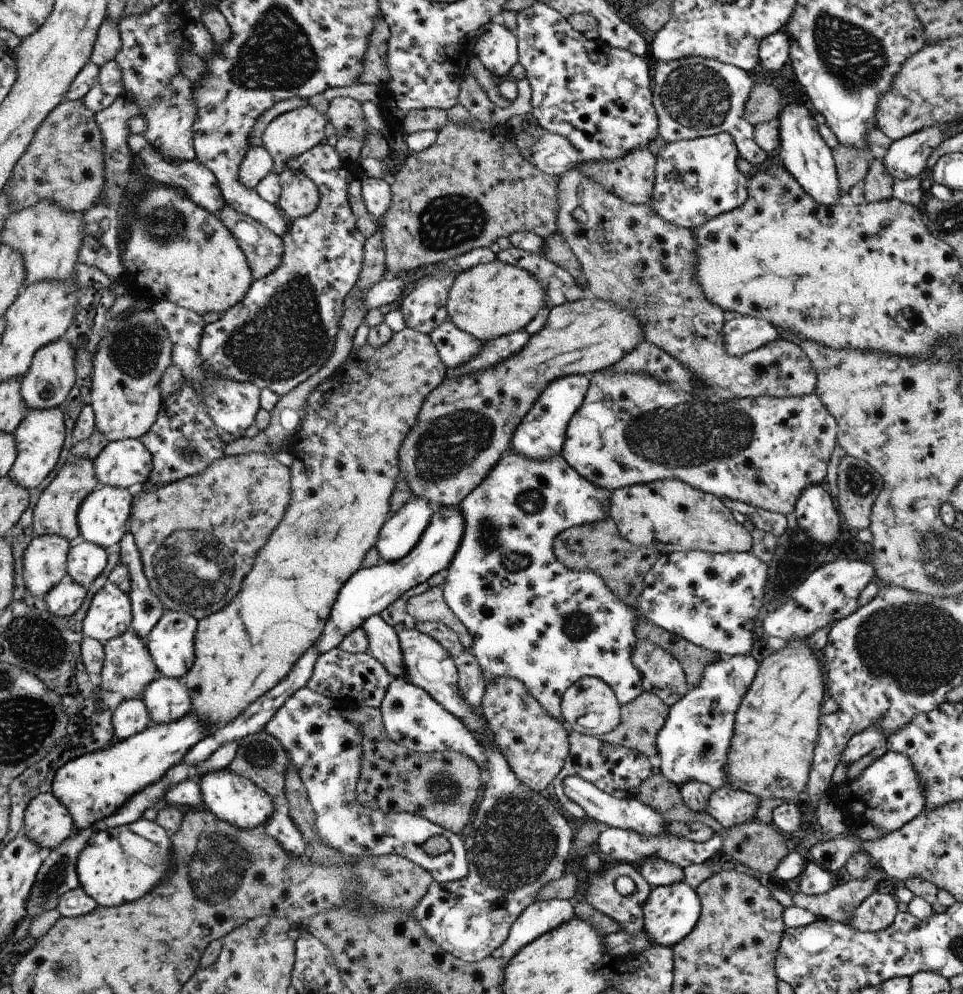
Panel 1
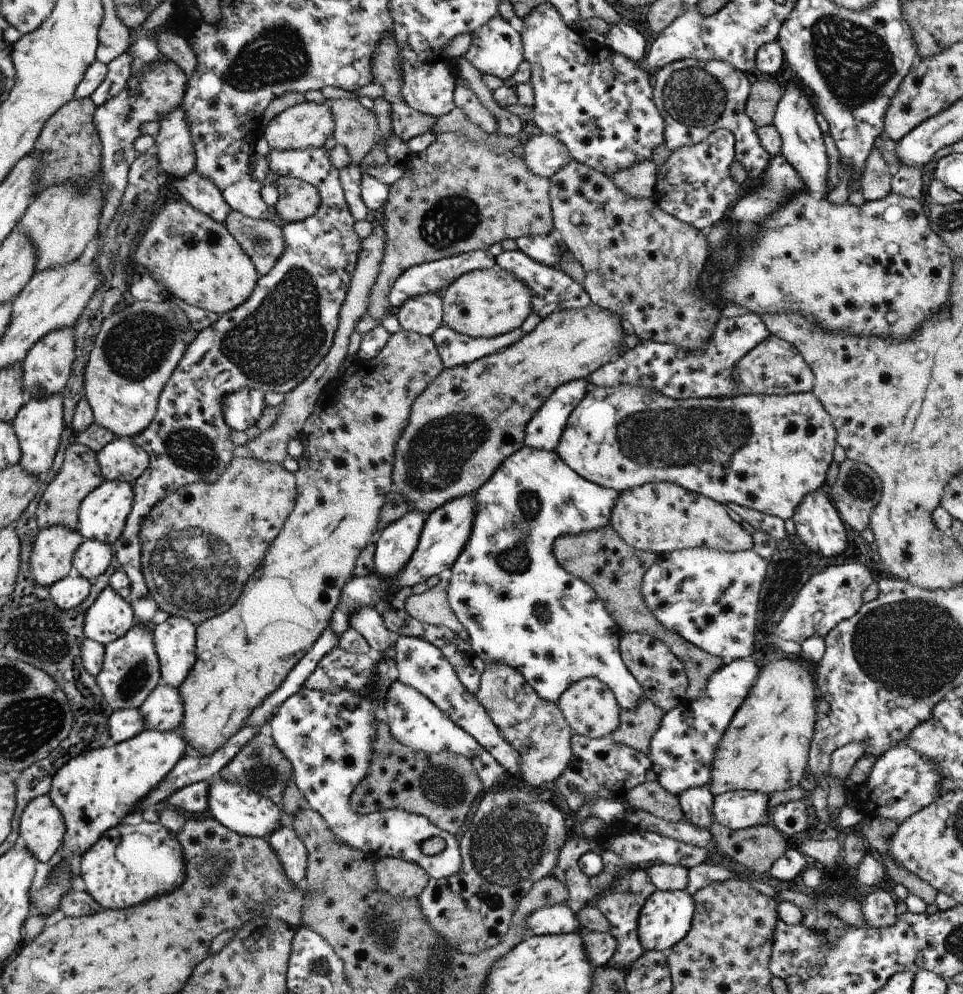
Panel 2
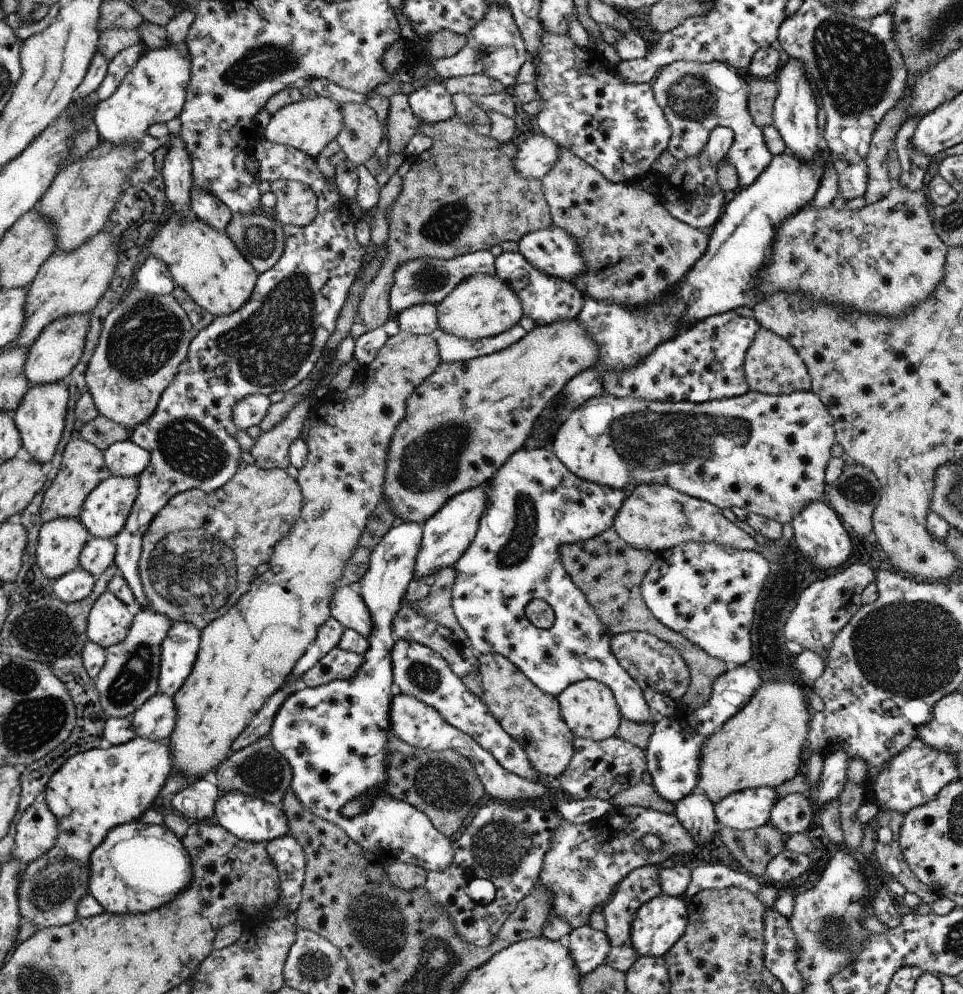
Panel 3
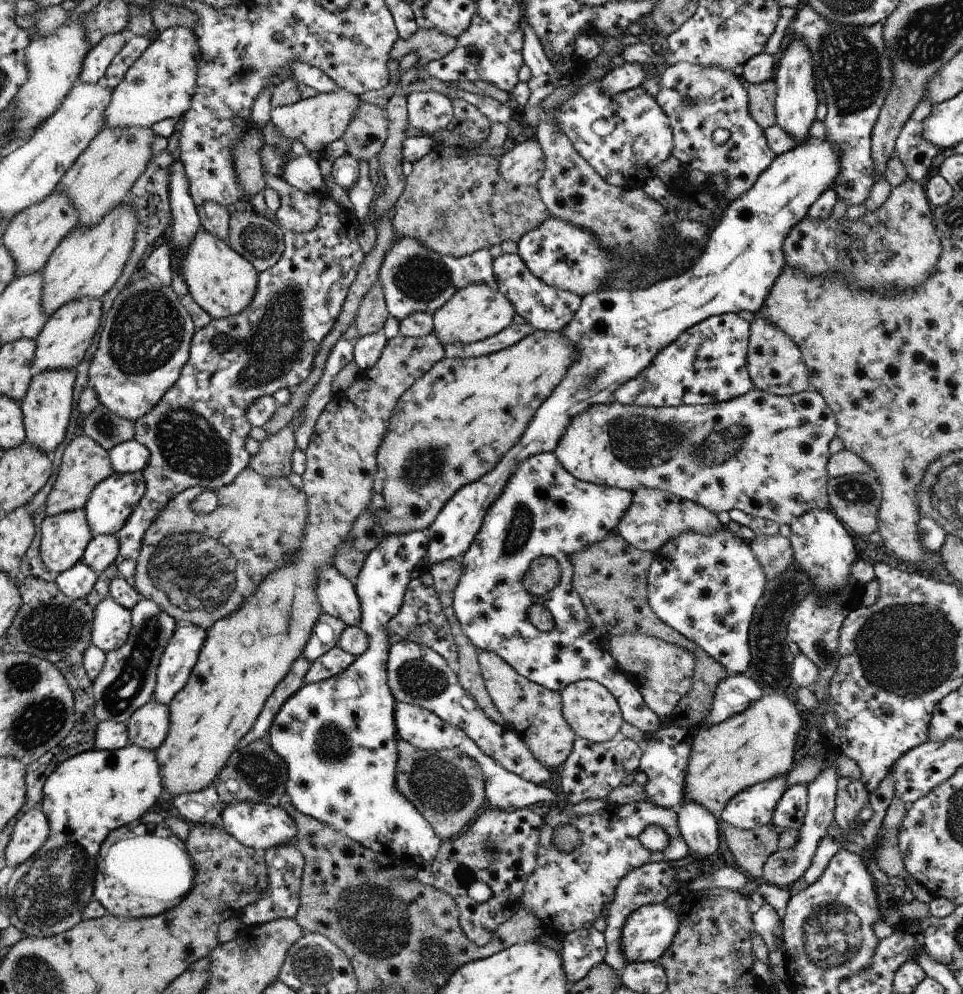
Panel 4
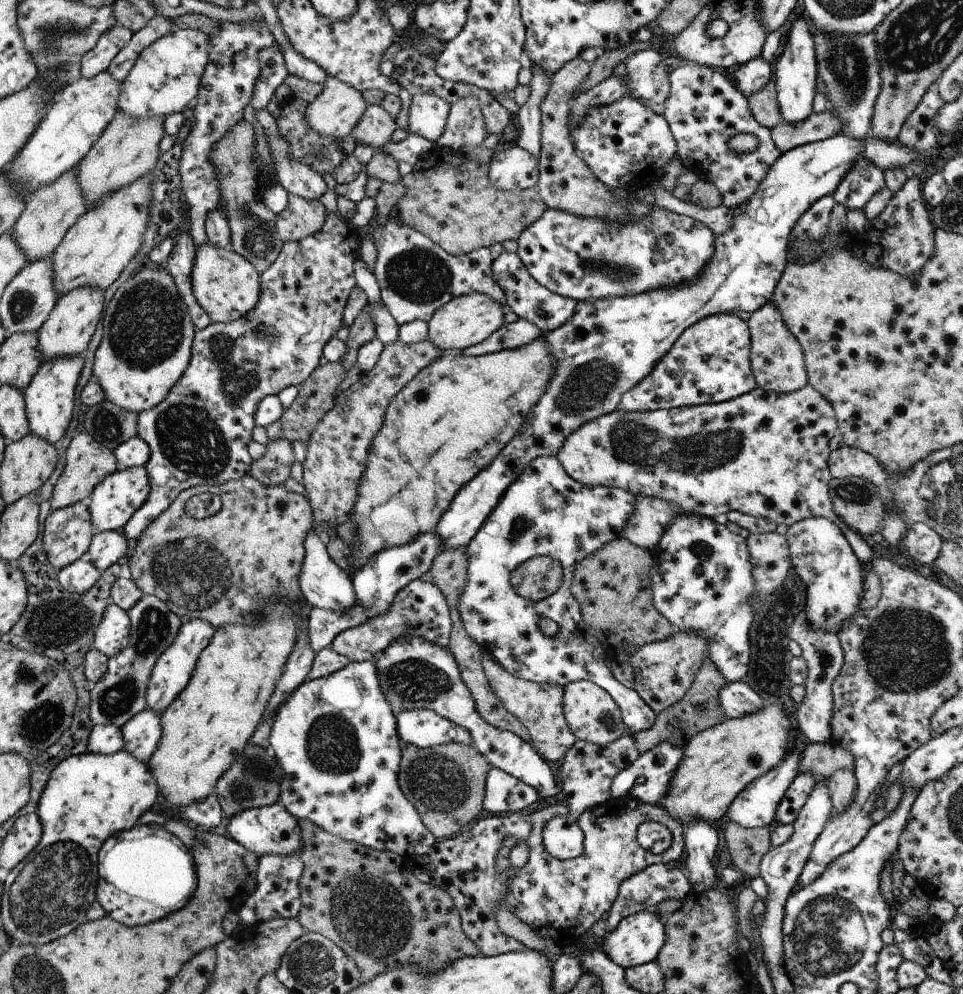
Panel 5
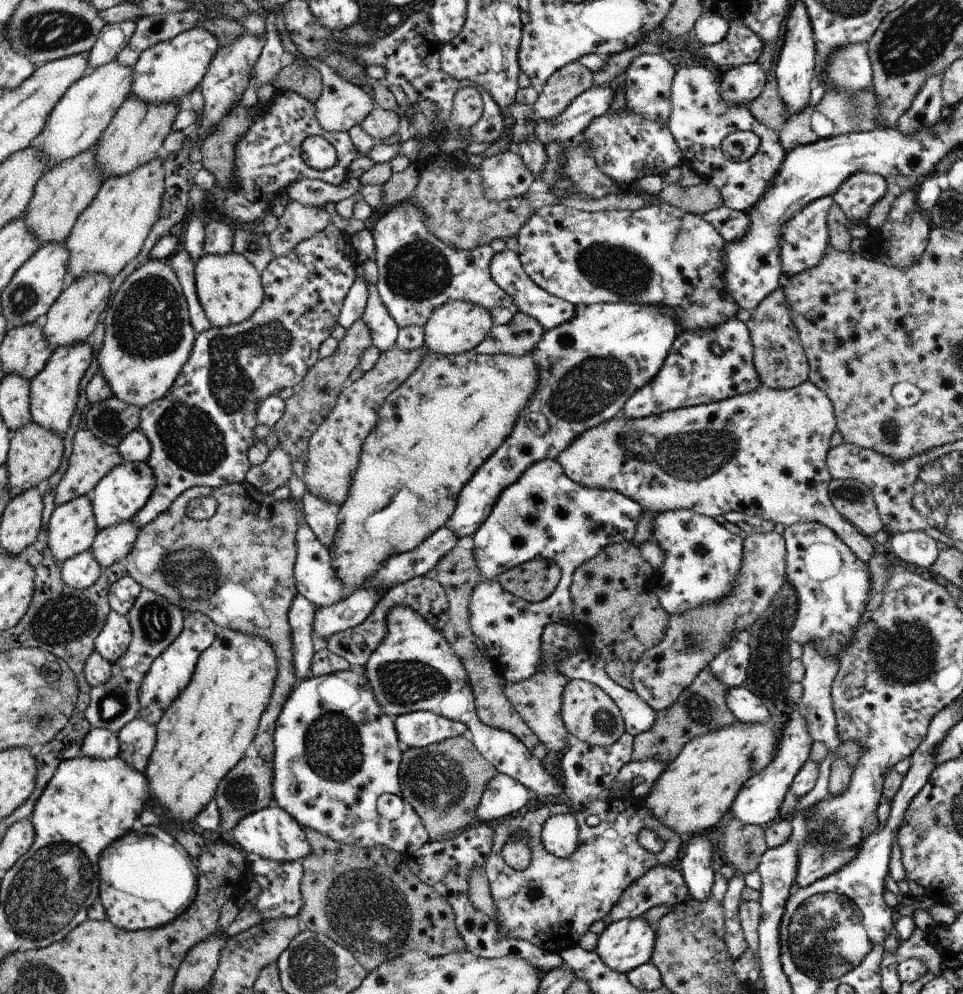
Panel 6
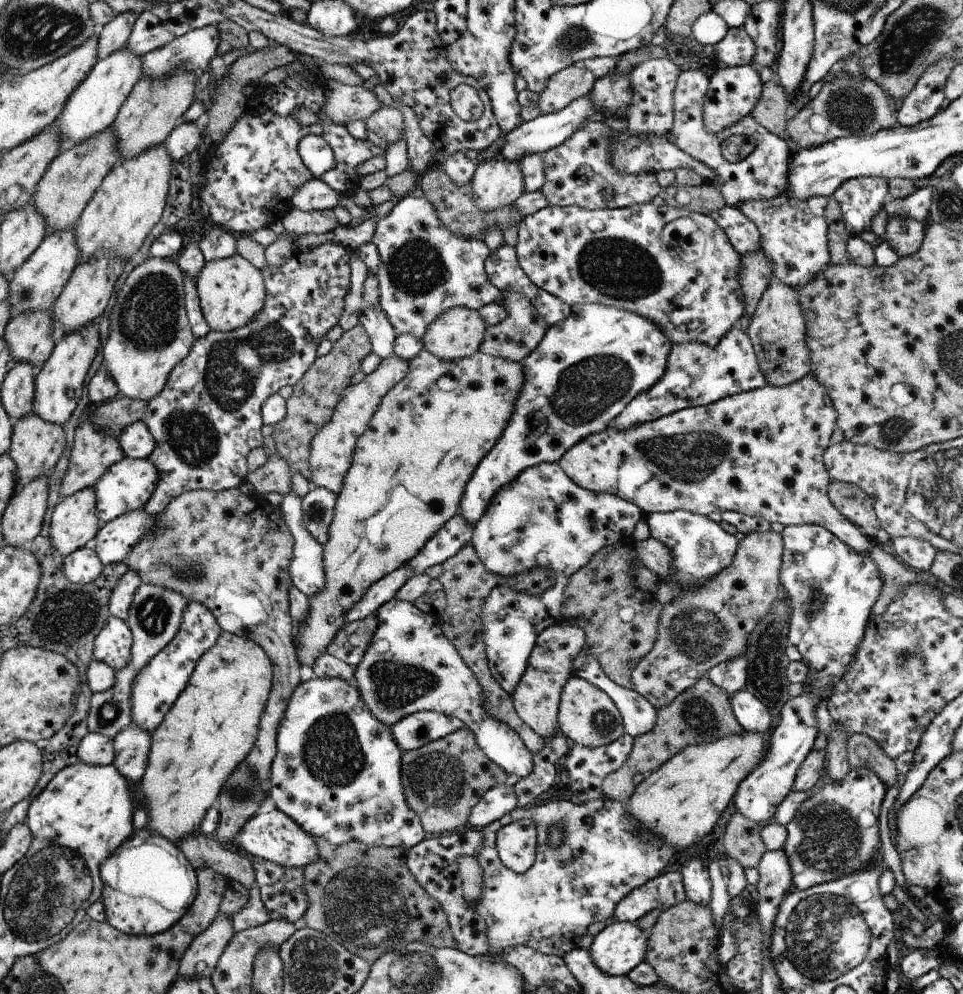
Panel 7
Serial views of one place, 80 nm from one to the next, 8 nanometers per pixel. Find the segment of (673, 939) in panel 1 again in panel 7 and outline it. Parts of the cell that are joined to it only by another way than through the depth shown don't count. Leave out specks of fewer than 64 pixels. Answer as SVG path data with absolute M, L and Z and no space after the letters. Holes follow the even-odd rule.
M610 921L594 938L589 952L591 962L604 974L610 976L626 976L640 963L644 962L648 934L637 923Z

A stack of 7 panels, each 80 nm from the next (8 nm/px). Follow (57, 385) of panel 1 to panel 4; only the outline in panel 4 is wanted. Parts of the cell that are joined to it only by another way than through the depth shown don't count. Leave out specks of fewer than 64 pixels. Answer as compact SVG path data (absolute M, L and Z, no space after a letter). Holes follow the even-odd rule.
M82 297L66 303L60 310L52 313L42 330L35 338L37 341L36 356L33 360L34 374L58 369L74 369L82 362L94 335L101 326L103 318L101 299Z

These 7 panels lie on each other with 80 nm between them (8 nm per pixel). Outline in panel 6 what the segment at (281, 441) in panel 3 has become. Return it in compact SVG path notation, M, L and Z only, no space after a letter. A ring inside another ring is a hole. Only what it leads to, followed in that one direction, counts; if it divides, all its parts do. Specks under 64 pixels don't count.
M280 446L269 451L268 458L262 464L251 466L244 477L246 483L269 495L288 484L293 475L293 460Z

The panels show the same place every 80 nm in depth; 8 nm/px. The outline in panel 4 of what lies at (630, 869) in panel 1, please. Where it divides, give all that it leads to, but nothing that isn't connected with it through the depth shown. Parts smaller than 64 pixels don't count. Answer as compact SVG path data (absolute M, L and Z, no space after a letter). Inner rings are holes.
M664 861L642 865L622 877L622 880L618 883L614 898L604 912L607 922L606 930L603 932L607 944L604 962L608 963L615 971L622 972L626 964L628 964L625 955L621 951L621 930L626 919L641 906L663 903L669 896L676 894L686 895L689 884L690 882L679 885L677 883L677 871Z

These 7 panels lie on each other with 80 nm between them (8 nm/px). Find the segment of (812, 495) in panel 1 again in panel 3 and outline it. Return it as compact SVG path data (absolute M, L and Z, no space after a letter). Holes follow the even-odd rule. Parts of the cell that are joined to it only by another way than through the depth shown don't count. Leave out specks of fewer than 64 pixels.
M816 501L806 505L793 519L794 535L792 542L817 571L823 575L836 570L842 570L852 554L852 541L846 528L842 525L841 518L836 511L826 502Z

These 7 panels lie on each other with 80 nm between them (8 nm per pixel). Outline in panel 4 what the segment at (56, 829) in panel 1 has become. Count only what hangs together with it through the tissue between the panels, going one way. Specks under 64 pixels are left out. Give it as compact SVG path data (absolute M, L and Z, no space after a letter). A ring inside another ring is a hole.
M42 808L25 812L15 823L10 840L5 848L6 866L25 863L46 844L51 832L48 816Z

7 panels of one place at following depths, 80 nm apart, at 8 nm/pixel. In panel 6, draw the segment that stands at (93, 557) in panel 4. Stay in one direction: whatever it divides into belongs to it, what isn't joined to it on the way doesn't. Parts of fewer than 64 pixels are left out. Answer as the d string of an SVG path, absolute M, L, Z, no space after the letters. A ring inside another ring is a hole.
M132 519L115 524L98 532L90 549L101 564L101 568L112 567L114 563L124 562L130 551L136 546L139 526Z

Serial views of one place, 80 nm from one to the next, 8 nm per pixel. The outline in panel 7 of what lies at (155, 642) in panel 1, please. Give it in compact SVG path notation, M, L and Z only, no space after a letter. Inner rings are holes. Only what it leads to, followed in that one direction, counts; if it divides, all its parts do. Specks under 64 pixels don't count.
M198 601L189 602L184 609L181 628L177 635L168 646L145 664L144 668L138 672L136 682L132 684L132 719L136 726L150 734L161 726L165 716L173 708L173 704L188 686L196 663L209 648L216 644L222 631L221 625L210 608Z

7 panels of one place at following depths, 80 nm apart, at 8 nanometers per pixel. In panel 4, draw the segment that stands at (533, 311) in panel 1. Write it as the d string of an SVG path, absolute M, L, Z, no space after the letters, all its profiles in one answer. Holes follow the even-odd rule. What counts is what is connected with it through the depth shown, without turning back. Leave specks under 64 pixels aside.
M485 284L470 285L456 292L453 298L433 314L433 332L446 346L452 343L470 344L497 335L511 322L516 308L499 290Z

